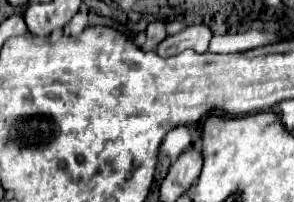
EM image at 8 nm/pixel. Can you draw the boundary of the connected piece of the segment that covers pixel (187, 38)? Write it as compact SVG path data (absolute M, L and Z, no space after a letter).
M188 26L184 28L182 32L174 34L174 36L168 36L166 40L162 40L156 48L156 52L160 56L174 56L174 54L180 54L188 48L196 50L198 54L206 52L208 50L208 42L212 38L212 32L208 26Z

